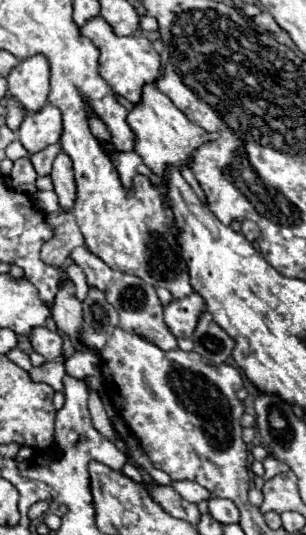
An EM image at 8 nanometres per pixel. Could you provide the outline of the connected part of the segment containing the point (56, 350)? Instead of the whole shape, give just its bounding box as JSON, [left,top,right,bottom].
[28,326,64,362]

